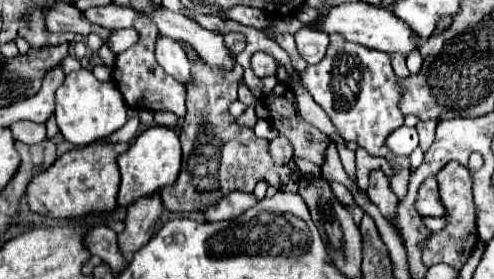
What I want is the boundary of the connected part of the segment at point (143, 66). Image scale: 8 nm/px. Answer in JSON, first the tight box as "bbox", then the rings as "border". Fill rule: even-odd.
{"bbox":[113,22,185,118],"border":[[[135,22],[135,30],[139,32],[139,40],[137,44],[133,44],[131,48],[127,48],[123,54],[117,56],[115,66],[113,66],[113,80],[117,84],[117,88],[121,90],[125,102],[135,108],[135,110],[167,110],[177,114],[179,118],[185,116],[185,86],[179,84],[173,76],[167,76],[163,72],[163,68],[157,64],[155,60],[155,38],[159,34],[159,30],[155,28],[155,24],[149,22]]]}

